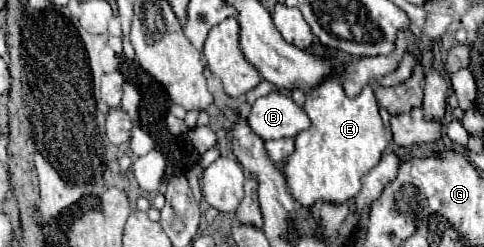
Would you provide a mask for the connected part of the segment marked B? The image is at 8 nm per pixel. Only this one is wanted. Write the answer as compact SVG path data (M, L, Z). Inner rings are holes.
M268 93L266 97L260 97L252 105L248 123L264 141L296 137L300 131L310 127L310 119L304 109L284 93Z

